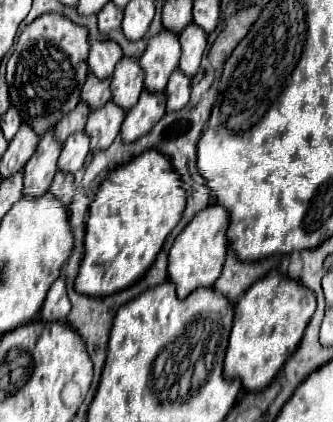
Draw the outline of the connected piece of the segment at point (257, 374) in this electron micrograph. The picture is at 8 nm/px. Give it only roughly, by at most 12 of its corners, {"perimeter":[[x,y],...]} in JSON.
{"perimeter":[[277,272],[235,304],[225,376],[269,386],[315,292]]}

